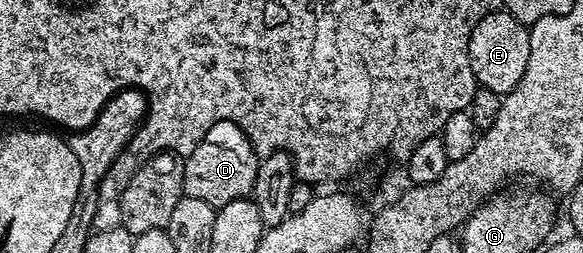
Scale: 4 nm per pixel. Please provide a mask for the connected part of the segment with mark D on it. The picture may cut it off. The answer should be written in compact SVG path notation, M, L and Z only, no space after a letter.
M220 121L208 129L204 138L195 145L194 152L185 156L182 167L183 192L200 201L208 201L208 205L215 209L247 198L253 192L259 162L259 156L254 154L254 146L246 132L235 123Z

